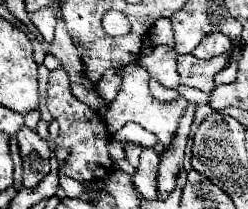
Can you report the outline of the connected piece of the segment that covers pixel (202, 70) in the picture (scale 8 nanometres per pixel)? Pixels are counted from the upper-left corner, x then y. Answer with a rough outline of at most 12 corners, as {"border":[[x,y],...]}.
{"border":[[228,54],[200,60],[178,56],[180,82],[210,92]]}

